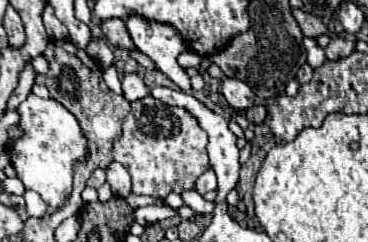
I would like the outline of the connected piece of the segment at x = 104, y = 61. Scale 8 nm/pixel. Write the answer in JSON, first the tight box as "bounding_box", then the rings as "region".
{"bounding_box":[85,38,113,68],"region":[[[93,38],[91,44],[87,44],[85,52],[87,52],[101,68],[109,68],[109,66],[113,64],[113,52],[111,52],[111,48],[107,46],[107,42],[101,40],[101,38]]]}

